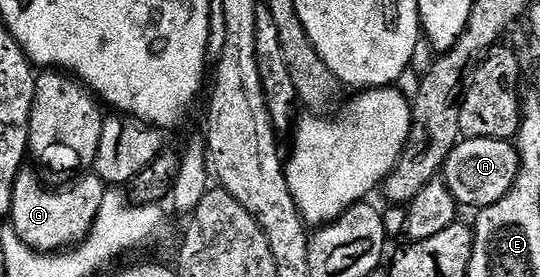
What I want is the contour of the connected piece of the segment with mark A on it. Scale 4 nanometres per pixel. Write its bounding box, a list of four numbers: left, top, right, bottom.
[443,138,520,209]

